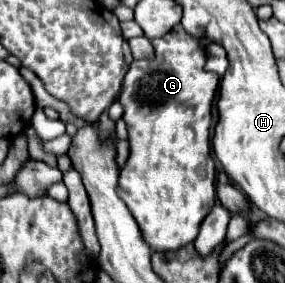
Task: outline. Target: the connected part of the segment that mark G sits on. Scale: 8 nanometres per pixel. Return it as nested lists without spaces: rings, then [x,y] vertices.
[[[177,24],[165,36],[153,40],[155,62],[133,62],[125,74],[121,104],[125,106],[123,120],[129,128],[131,154],[121,170],[117,194],[127,204],[133,214],[143,240],[155,252],[177,250],[181,244],[189,244],[197,238],[199,224],[209,214],[215,196],[215,162],[209,148],[209,128],[211,128],[211,102],[219,86],[219,76],[205,70],[207,50],[201,38],[191,36]]]

